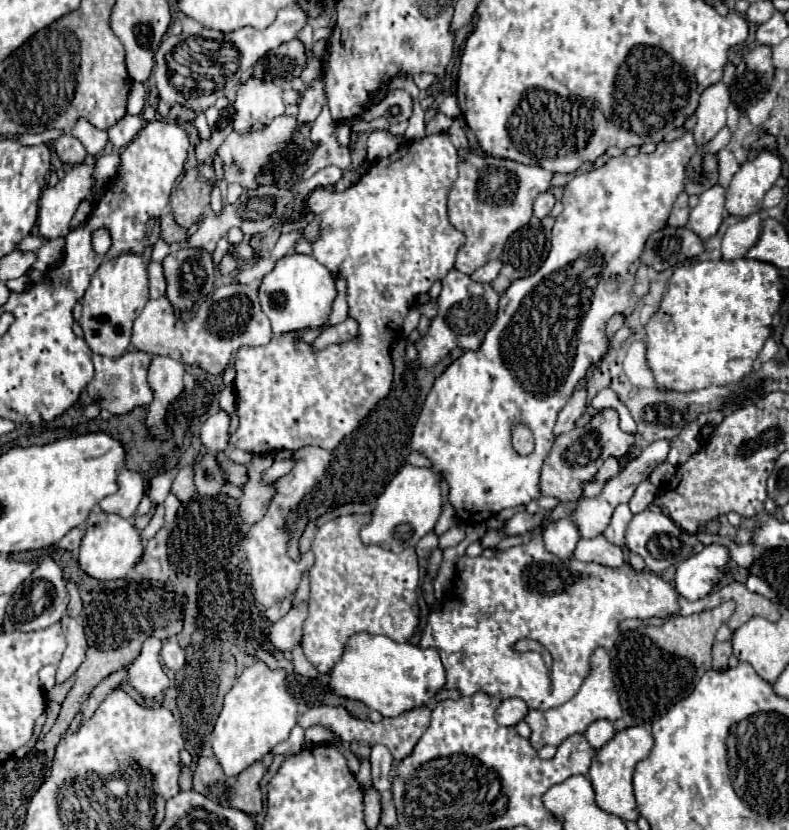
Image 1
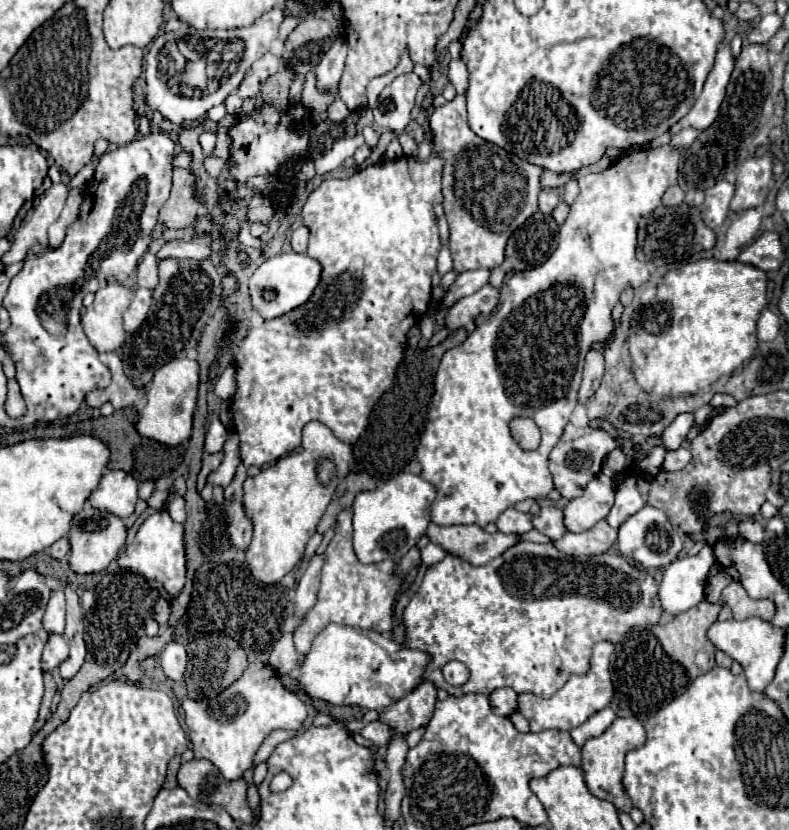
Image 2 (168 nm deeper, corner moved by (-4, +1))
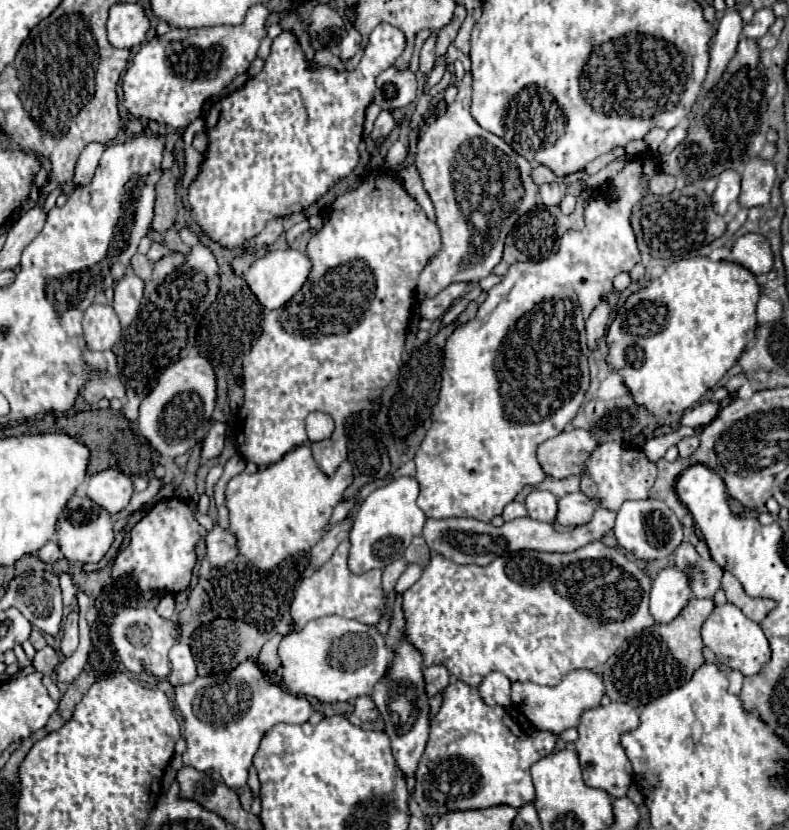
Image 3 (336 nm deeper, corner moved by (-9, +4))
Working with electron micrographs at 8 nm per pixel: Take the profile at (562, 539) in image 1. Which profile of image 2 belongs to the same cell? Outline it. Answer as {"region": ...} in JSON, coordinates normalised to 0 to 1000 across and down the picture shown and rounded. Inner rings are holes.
{"region":[[[686,611],[683,618],[673,623],[673,628],[683,642],[698,647],[701,652],[714,647],[719,640],[714,633],[714,616],[706,611]]]}

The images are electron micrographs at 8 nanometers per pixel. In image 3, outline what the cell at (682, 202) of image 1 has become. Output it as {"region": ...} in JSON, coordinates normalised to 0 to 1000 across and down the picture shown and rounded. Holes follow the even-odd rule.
{"region":[[[834,207],[826,217],[824,217],[824,231],[826,234],[849,234],[857,229],[857,214],[849,212],[849,210],[842,210],[842,207]]]}

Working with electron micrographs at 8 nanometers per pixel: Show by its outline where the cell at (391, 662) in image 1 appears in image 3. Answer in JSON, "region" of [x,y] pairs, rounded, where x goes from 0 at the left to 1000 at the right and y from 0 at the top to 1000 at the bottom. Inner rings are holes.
{"region":[[[411,742],[383,759],[370,759],[360,766],[352,786],[362,831],[378,839],[398,839],[406,846],[441,846],[454,839],[471,839],[474,824],[492,812],[502,790],[477,754],[431,742]]]}

